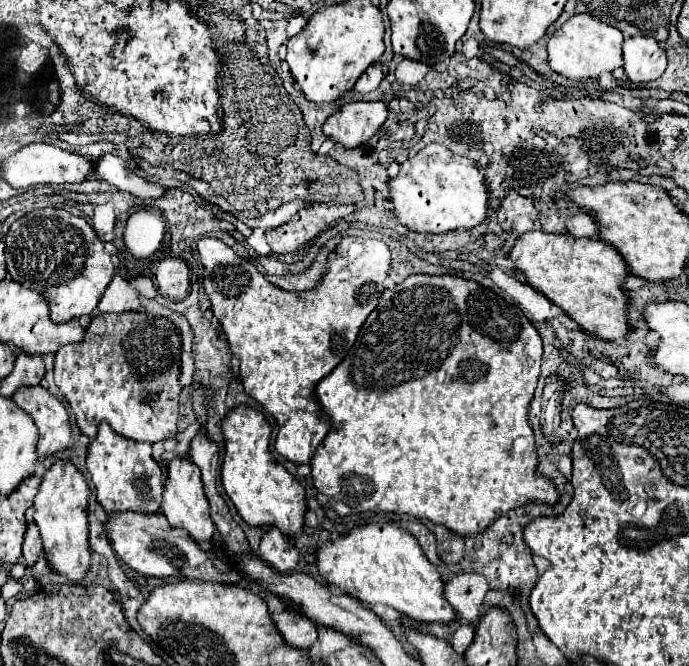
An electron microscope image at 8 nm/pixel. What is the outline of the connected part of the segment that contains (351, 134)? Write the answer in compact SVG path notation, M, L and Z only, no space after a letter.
M350 101L330 115L324 123L324 135L344 147L358 147L372 139L388 117L382 101Z

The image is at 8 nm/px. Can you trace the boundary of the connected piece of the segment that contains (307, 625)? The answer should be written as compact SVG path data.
M282 611L282 613L270 613L274 627L282 635L284 643L292 649L308 649L316 641L316 627L310 619Z

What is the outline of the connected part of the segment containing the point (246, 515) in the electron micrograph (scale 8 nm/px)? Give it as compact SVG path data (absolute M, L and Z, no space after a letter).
M240 405L230 409L220 423L224 435L224 461L220 469L222 487L230 501L234 503L238 515L254 527L276 525L286 535L300 535L304 525L306 495L304 487L294 475L290 475L282 465L278 465L270 455L270 425L262 411Z

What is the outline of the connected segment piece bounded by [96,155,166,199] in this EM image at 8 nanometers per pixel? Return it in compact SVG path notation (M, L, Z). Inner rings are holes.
M104 155L102 159L96 161L96 165L98 165L96 179L106 179L116 189L128 191L140 199L158 199L166 193L164 187L150 183L150 181L142 179L140 175L136 175L130 169L130 165L116 155Z

